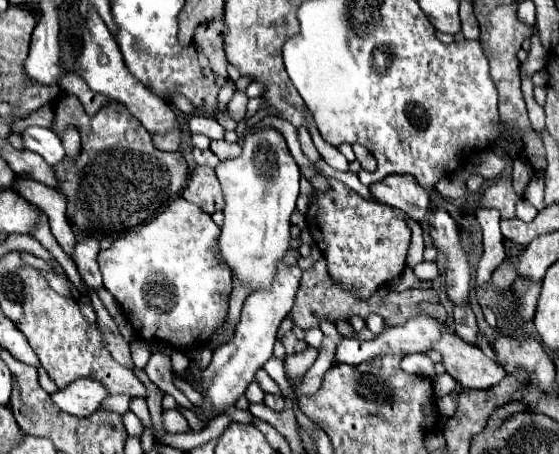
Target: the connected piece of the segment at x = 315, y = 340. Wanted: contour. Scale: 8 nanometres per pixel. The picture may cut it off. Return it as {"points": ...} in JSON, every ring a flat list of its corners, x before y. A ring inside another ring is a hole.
{"points":[[311,327,309,331,305,331,305,335,307,335,307,343,309,343,309,347,321,351,321,347,323,347,323,339,325,339,323,333,321,333,321,329,319,329,319,327]]}

